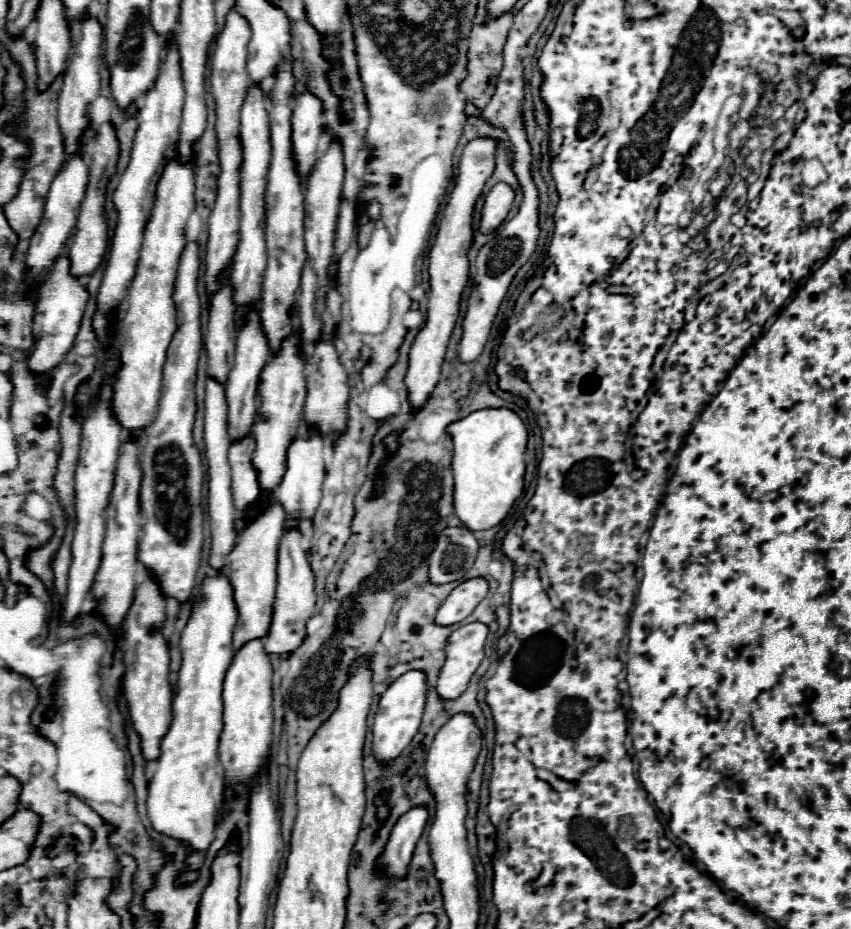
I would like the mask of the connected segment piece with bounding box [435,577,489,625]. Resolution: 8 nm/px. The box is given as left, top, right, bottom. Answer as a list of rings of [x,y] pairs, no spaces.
[[[473,577],[459,583],[441,603],[435,621],[439,625],[461,623],[485,599],[487,591],[489,591],[489,583],[485,577]]]

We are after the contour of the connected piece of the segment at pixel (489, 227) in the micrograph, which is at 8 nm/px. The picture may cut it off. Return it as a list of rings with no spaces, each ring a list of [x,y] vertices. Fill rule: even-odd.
[[[497,183],[485,197],[485,207],[483,207],[483,217],[479,231],[481,233],[493,233],[499,229],[499,225],[505,221],[509,215],[511,207],[515,201],[515,191],[509,185]]]

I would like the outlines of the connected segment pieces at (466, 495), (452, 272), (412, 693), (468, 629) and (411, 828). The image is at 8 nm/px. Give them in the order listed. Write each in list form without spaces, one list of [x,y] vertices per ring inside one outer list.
[[[487,407],[451,423],[447,431],[453,439],[455,513],[471,531],[491,529],[509,515],[515,499],[523,493],[527,429],[515,411]]]
[[[475,137],[469,141],[461,153],[459,175],[455,187],[449,195],[449,201],[443,209],[443,217],[439,221],[435,243],[429,251],[429,305],[427,305],[427,323],[417,333],[415,343],[409,351],[409,371],[405,377],[409,389],[409,401],[417,409],[427,403],[429,393],[439,381],[441,365],[445,359],[447,343],[451,339],[451,331],[459,317],[459,305],[463,297],[463,289],[469,281],[469,257],[467,251],[473,245],[473,213],[475,203],[483,193],[485,181],[493,175],[495,169],[495,153],[499,141],[493,137]]]
[[[419,669],[403,673],[397,681],[389,685],[389,689],[383,693],[379,701],[373,725],[373,753],[379,761],[391,763],[413,741],[421,725],[425,703],[427,703],[427,673],[419,673]]]
[[[485,623],[461,625],[447,643],[447,661],[437,681],[437,693],[443,699],[457,699],[469,685],[473,673],[485,657],[489,627]]]
[[[409,809],[393,827],[385,855],[381,857],[381,861],[387,865],[389,877],[405,877],[413,849],[425,829],[427,819],[427,809]]]

